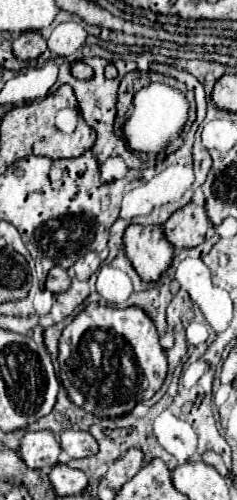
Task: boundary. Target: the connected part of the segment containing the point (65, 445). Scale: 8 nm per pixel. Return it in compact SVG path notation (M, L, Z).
M66 429L60 433L60 443L62 449L72 457L72 459L82 459L98 453L98 443L88 431L74 431Z

